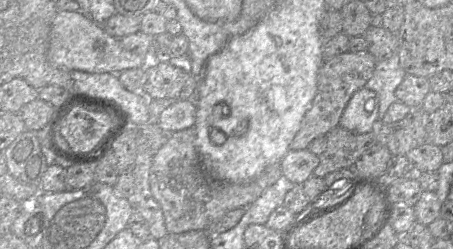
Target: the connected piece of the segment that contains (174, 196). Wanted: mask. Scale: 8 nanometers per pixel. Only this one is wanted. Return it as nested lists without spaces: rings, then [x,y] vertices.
[[[193,127],[176,131],[153,156],[150,168],[150,187],[154,198],[160,204],[167,232],[183,233],[191,230],[205,230],[214,221],[229,211],[249,207],[262,193],[282,176],[281,163],[275,163],[255,180],[234,184],[211,178],[204,169],[196,148],[196,130]]]

